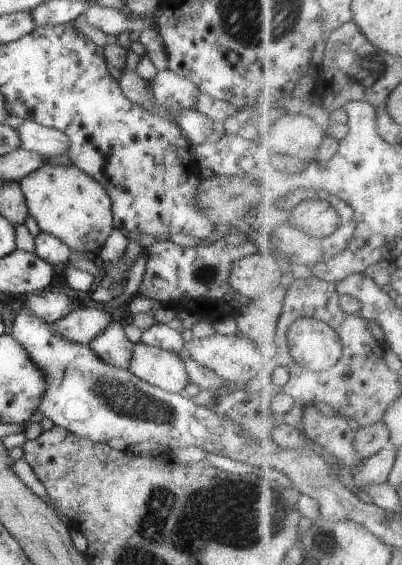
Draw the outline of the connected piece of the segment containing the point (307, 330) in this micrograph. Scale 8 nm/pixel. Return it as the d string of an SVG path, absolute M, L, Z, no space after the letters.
M319 318L296 321L289 339L298 363L316 372L334 368L345 353L345 344L338 331Z

